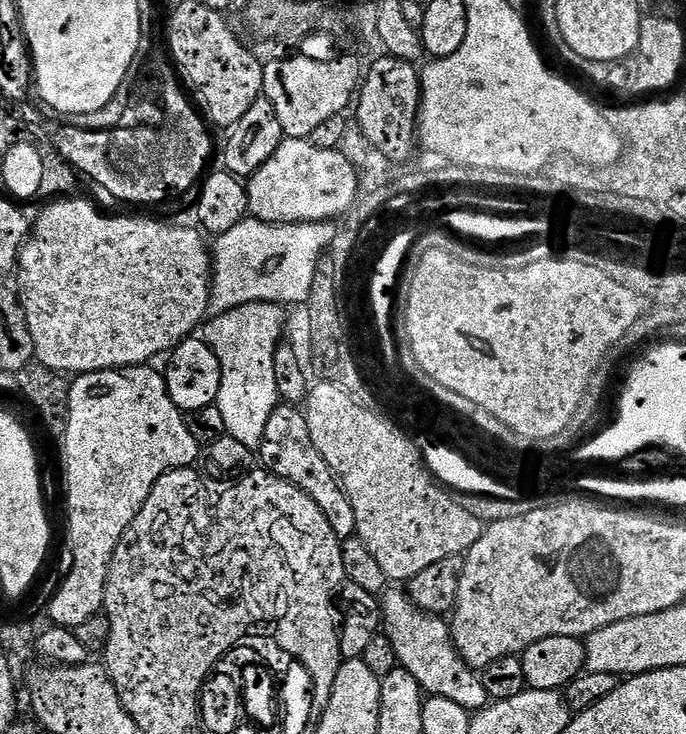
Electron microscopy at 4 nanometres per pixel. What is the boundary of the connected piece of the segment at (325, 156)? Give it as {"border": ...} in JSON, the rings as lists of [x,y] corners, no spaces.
{"border":[[[287,138],[274,150],[274,158],[266,162],[252,176],[247,177],[248,210],[257,220],[270,224],[317,223],[320,220],[335,221],[351,211],[361,195],[361,175],[343,152],[331,148],[322,150],[312,144],[311,139],[289,140]]]}

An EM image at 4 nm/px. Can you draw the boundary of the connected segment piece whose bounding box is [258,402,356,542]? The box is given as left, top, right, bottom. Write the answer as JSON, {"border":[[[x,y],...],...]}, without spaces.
{"border":[[[277,403],[276,409],[270,414],[270,422],[266,422],[266,434],[258,449],[258,460],[275,476],[290,474],[292,483],[297,484],[316,503],[322,514],[326,514],[330,530],[334,530],[334,534],[341,542],[356,536],[354,506],[350,506],[350,498],[330,470],[326,458],[318,454],[318,446],[314,446],[314,438],[310,438],[310,426],[297,405]]]}

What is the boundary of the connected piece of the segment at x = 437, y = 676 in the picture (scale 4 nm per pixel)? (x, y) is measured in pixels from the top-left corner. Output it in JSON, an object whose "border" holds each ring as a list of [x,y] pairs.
{"border":[[[392,586],[383,593],[380,600],[382,632],[393,644],[396,663],[405,668],[420,683],[421,689],[428,696],[450,698],[450,702],[458,702],[470,714],[481,712],[487,708],[490,699],[486,686],[481,680],[481,673],[470,667],[460,657],[456,643],[452,640],[449,621],[444,616],[435,616],[412,601],[407,591]]]}

